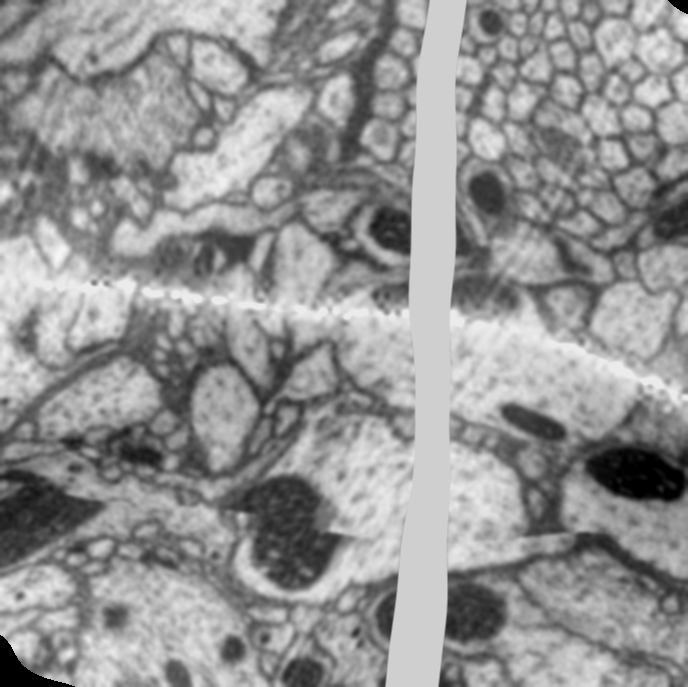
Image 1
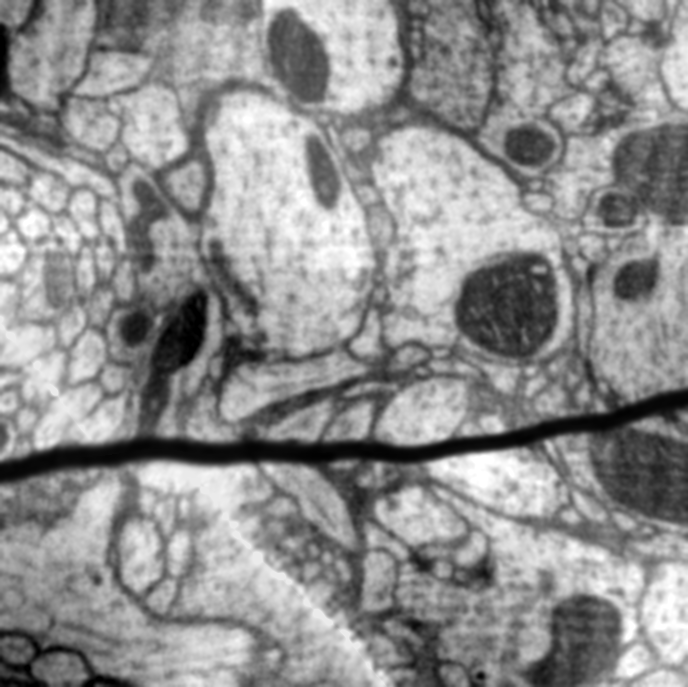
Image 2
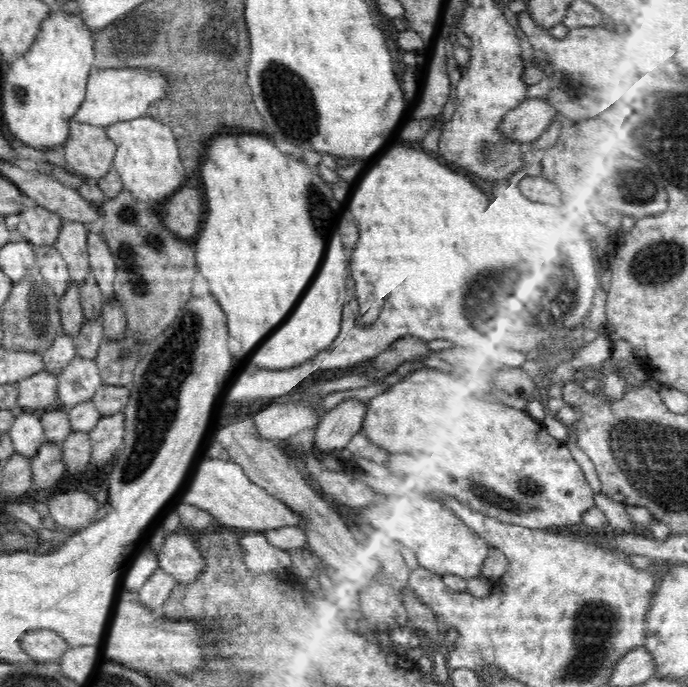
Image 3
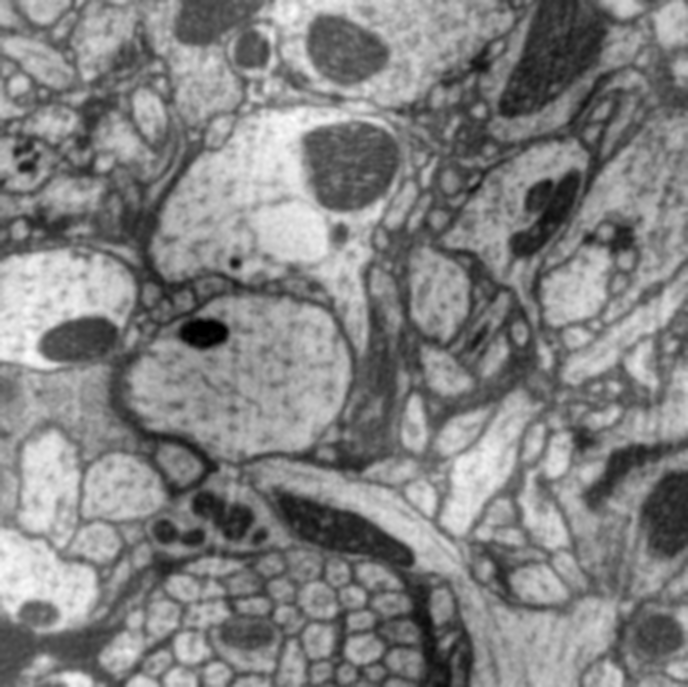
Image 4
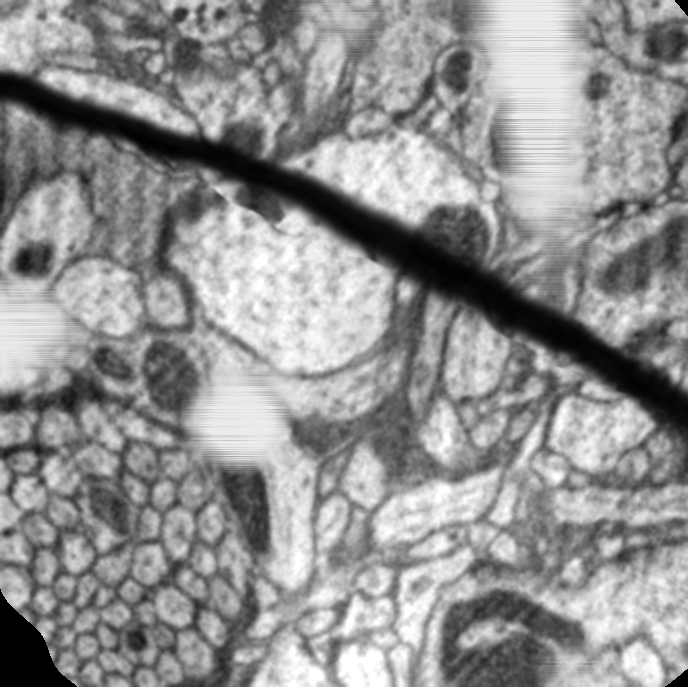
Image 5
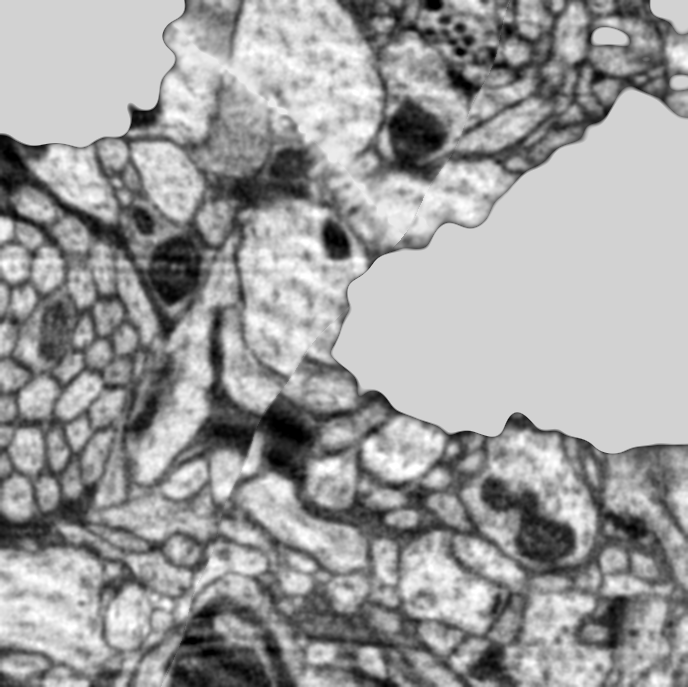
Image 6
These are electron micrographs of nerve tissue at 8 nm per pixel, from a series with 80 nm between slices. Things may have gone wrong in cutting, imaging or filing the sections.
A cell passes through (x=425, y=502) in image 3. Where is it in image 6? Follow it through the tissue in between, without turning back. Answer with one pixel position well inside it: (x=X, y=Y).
(x=434, y=588)

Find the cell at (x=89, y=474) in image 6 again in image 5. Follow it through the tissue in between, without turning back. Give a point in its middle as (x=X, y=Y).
(x=232, y=565)

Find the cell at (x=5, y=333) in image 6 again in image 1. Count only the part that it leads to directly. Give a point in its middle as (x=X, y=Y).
(x=565, y=90)

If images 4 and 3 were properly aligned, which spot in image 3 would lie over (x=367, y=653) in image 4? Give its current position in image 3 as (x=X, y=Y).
(x=22, y=447)

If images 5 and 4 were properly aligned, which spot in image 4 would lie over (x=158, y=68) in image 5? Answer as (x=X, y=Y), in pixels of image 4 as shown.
(x=24, y=232)

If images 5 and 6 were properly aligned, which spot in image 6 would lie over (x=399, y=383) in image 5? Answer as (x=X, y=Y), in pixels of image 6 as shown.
(x=339, y=399)

